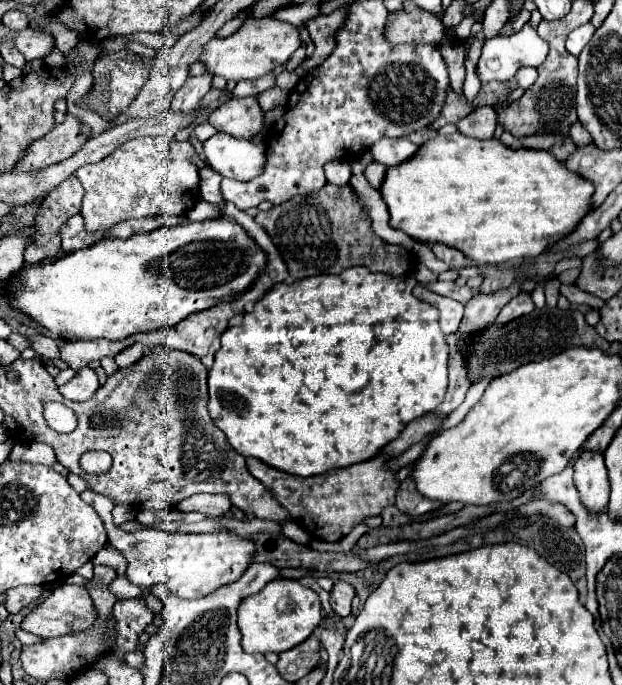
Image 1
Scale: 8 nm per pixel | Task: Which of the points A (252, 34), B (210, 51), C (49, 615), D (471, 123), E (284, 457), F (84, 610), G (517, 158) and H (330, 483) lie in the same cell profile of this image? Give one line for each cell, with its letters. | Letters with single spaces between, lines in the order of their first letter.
A B
C F
D
E
G
H

